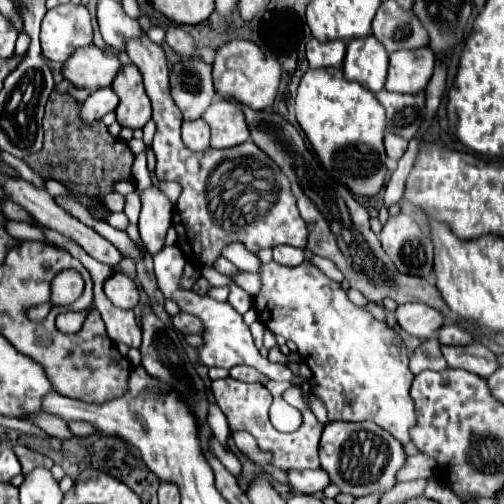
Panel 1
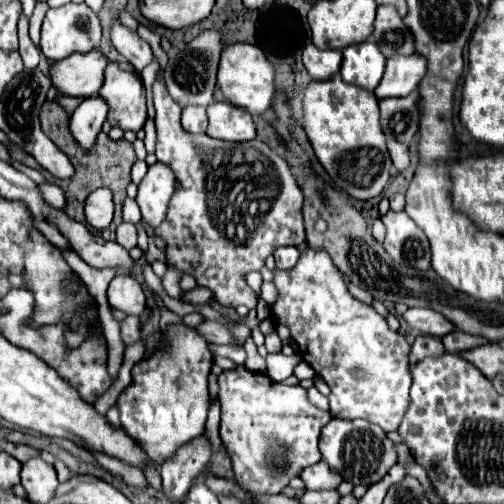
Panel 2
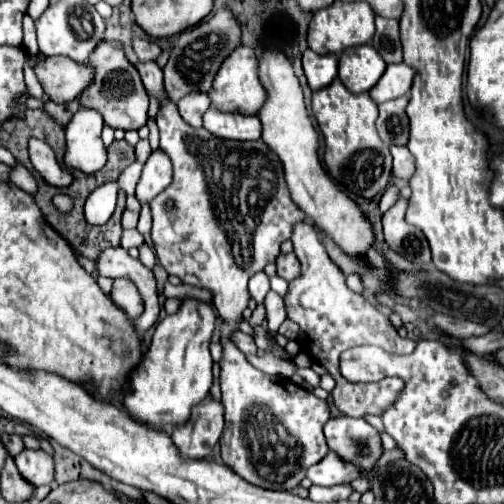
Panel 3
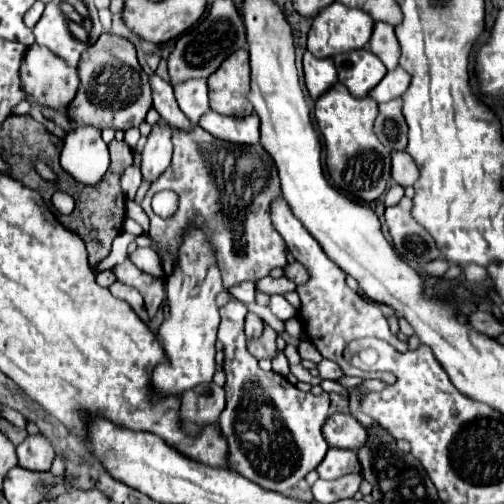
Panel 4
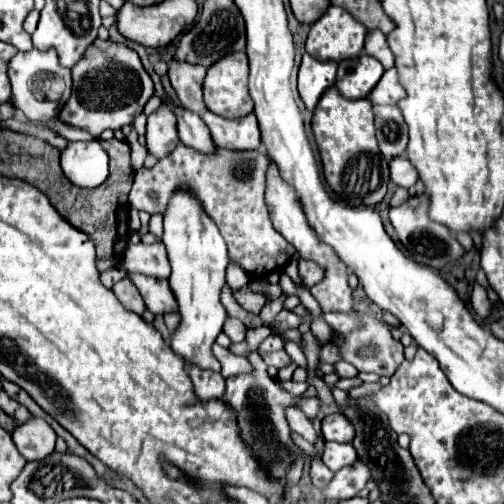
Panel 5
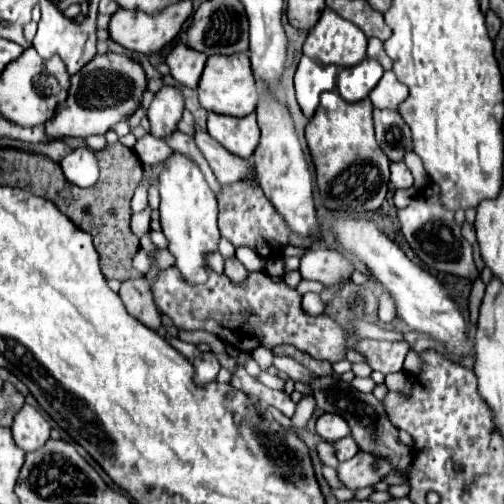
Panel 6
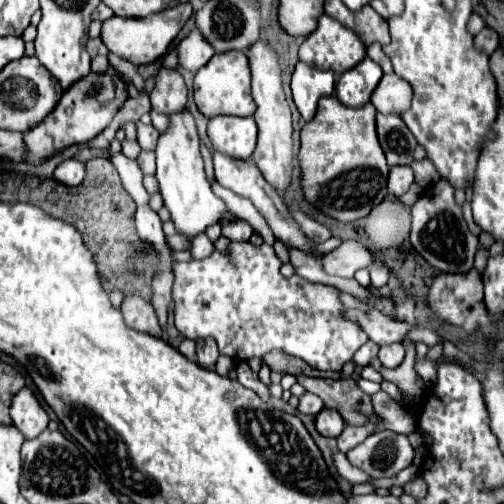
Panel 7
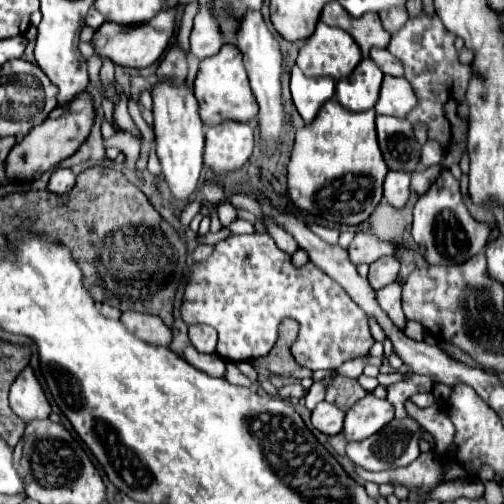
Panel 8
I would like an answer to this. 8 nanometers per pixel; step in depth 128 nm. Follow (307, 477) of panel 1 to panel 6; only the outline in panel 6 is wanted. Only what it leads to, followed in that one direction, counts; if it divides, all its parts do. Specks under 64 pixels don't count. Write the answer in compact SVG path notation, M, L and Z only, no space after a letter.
M346 436L346 438L338 440L338 442L334 442L334 448L336 448L336 456L338 456L340 462L352 458L360 450L358 444L352 440L352 436Z

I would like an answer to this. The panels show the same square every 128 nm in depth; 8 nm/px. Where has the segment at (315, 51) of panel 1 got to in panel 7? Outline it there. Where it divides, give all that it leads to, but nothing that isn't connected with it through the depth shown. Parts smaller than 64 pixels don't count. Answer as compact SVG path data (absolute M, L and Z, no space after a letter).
M304 62L296 64L292 74L292 96L304 120L312 120L322 96L334 94L336 76L330 70L316 70Z

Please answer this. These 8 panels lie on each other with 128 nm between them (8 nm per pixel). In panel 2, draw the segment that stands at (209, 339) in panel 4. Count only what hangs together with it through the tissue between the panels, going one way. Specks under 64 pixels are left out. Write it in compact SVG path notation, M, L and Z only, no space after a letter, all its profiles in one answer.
M170 324L164 332L168 348L152 352L148 360L140 360L132 368L132 382L118 398L124 430L148 452L154 462L164 462L188 440L204 432L210 406L208 374L212 368L212 352L204 336L196 336L196 328L186 324Z

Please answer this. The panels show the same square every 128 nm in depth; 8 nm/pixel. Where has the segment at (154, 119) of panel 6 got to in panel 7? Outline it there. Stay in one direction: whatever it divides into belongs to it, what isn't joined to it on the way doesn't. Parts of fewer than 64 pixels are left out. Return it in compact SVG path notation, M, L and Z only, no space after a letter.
M160 68L156 76L156 86L150 92L152 108L162 114L174 114L186 106L186 84L180 72L172 68Z

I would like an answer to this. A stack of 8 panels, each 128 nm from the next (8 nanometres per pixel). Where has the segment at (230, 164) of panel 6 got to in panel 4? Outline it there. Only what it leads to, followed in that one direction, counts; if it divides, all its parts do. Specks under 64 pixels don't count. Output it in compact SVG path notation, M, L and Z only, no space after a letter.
M150 76L150 84L152 84L152 96L154 96L154 108L158 110L158 114L162 116L162 120L166 120L170 126L180 128L180 130L192 130L198 124L192 124L184 112L178 108L178 102L174 98L174 90L168 82L164 82L160 76Z

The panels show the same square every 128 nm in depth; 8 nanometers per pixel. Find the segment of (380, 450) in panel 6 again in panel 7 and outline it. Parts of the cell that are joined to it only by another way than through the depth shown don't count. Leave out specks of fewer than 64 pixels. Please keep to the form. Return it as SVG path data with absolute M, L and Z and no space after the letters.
M298 376L298 382L324 400L326 408L338 410L348 424L364 424L372 414L370 396L358 388L354 378L310 378Z

